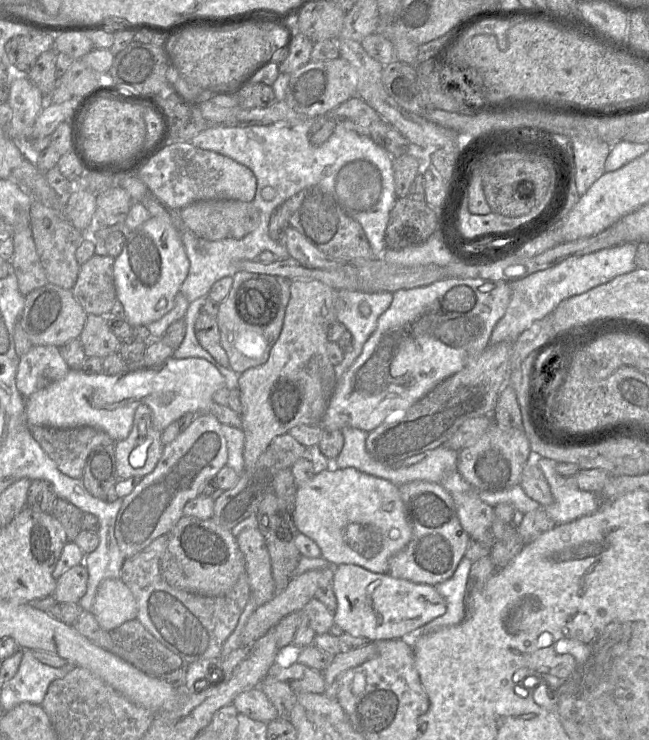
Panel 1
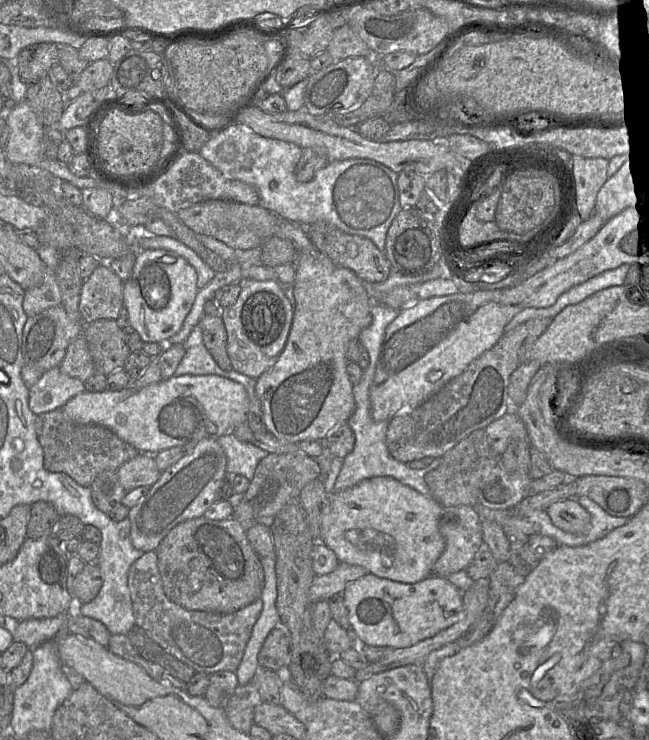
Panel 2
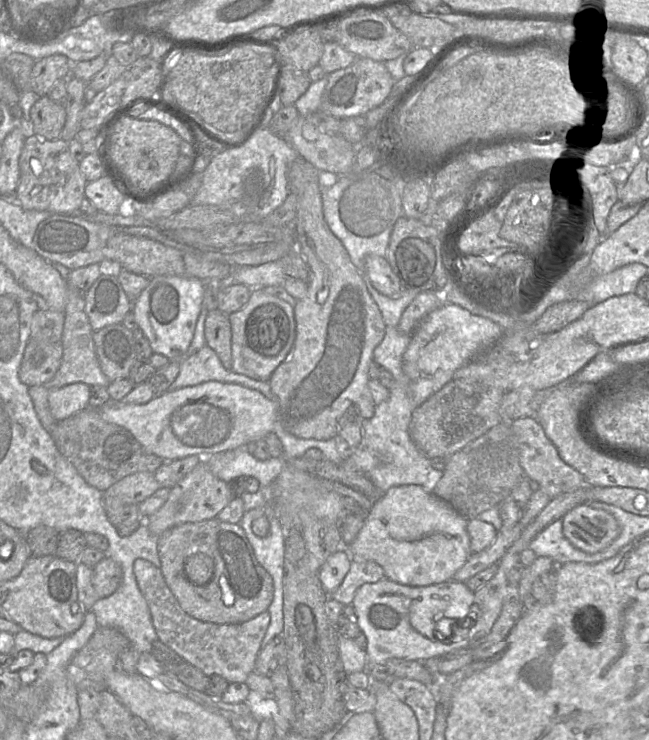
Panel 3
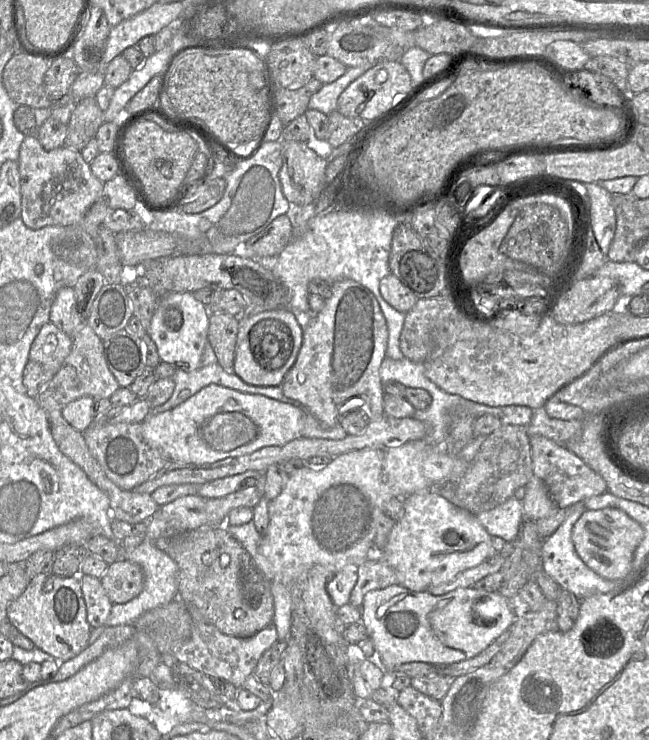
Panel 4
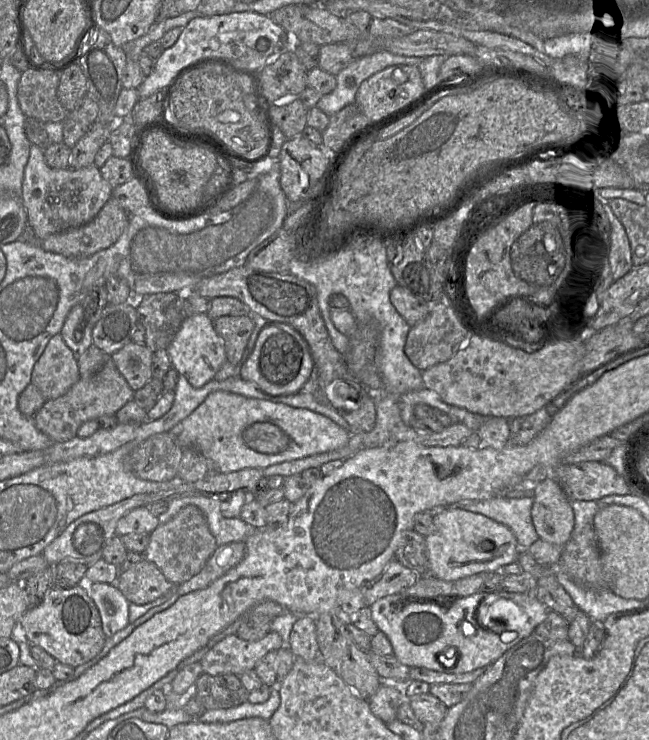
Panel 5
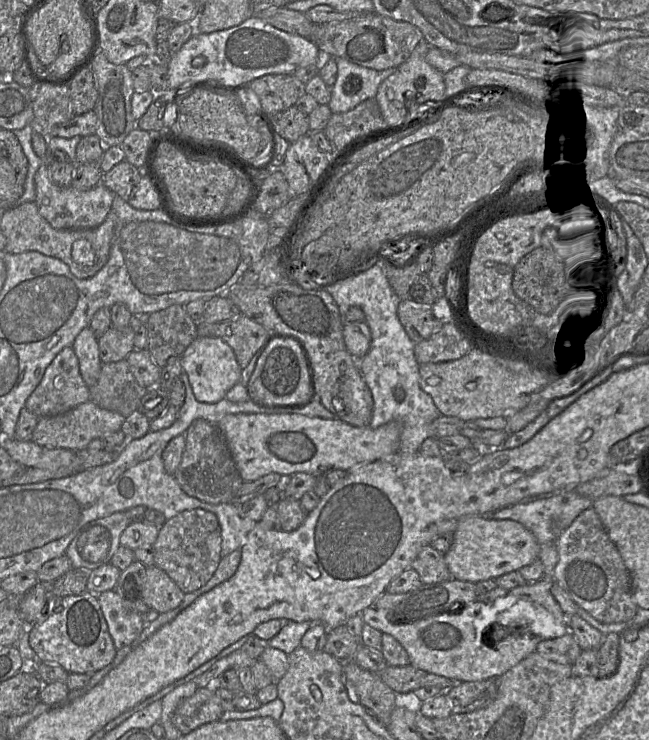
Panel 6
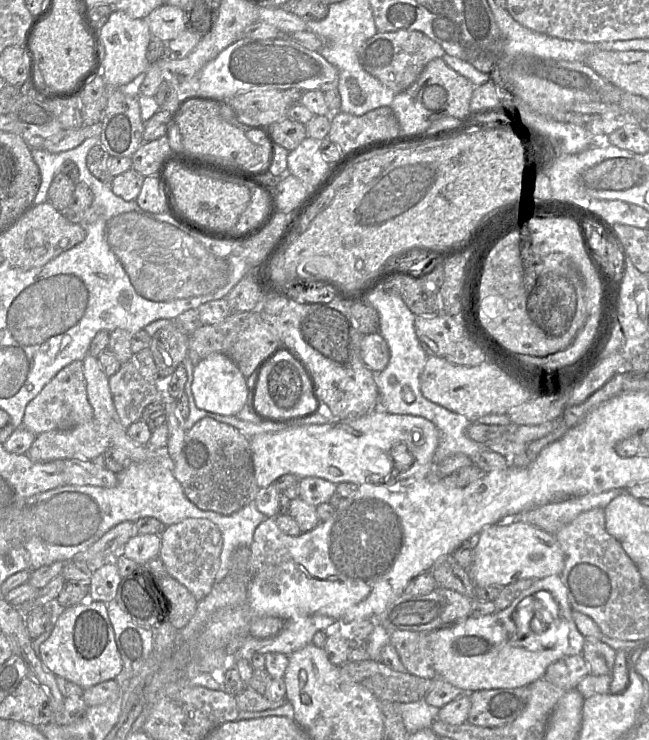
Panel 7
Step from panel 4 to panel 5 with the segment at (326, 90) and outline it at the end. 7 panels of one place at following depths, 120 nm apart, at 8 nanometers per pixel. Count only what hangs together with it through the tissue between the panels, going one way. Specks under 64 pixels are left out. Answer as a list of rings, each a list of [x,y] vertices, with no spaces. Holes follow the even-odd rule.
[[[381,50],[357,58],[336,76],[336,88],[322,95],[316,107],[332,116],[348,105],[355,104],[358,86],[372,75],[395,65],[419,66],[424,58],[408,57]]]

